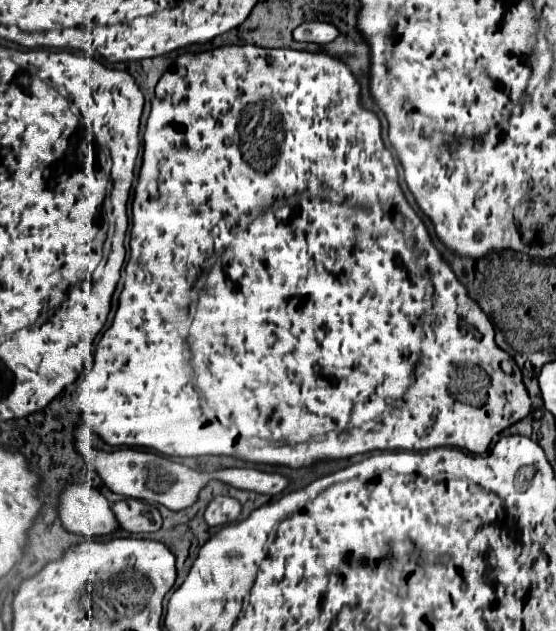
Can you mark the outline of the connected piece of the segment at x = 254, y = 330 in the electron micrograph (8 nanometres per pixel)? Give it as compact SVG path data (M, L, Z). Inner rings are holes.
M227 45L203 53L183 53L177 57L175 69L167 71L157 83L143 141L143 165L133 199L131 257L125 267L125 285L119 299L119 309L113 325L97 343L93 367L79 377L73 389L79 419L89 423L91 431L105 443L111 447L151 449L167 457L227 455L251 463L301 469L321 461L339 461L373 450L423 451L449 445L467 449L471 453L485 453L495 435L531 413L531 399L523 385L521 369L517 363L513 363L511 355L497 347L491 319L467 295L467 289L459 283L449 263L431 245L425 223L411 209L401 191L395 159L381 139L381 121L373 111L361 105L361 85L343 61L325 51L313 53L295 49L265 49L257 45ZM317 183L343 193L345 201L333 203L313 197L303 199L297 205L289 203L293 197L305 193ZM401 227L409 227L409 233L411 227L421 227L417 231L417 241L419 249L425 249L425 257L421 257L421 253L415 249L417 243L413 243L413 247L409 245ZM205 271L207 281L197 295L197 309L185 345L181 325L189 315L191 287L205 275Z

